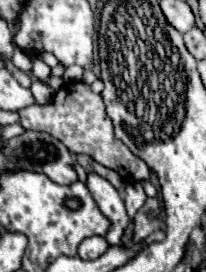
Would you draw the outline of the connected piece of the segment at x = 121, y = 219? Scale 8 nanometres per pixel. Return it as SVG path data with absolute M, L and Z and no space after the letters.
M94 172L88 174L88 190L90 190L92 198L96 200L100 212L112 222L108 228L108 234L106 234L108 244L110 246L120 244L124 230L130 224L130 218L128 218L126 208L124 208L124 200L120 198L116 188L108 180L104 180L102 176L98 176Z

